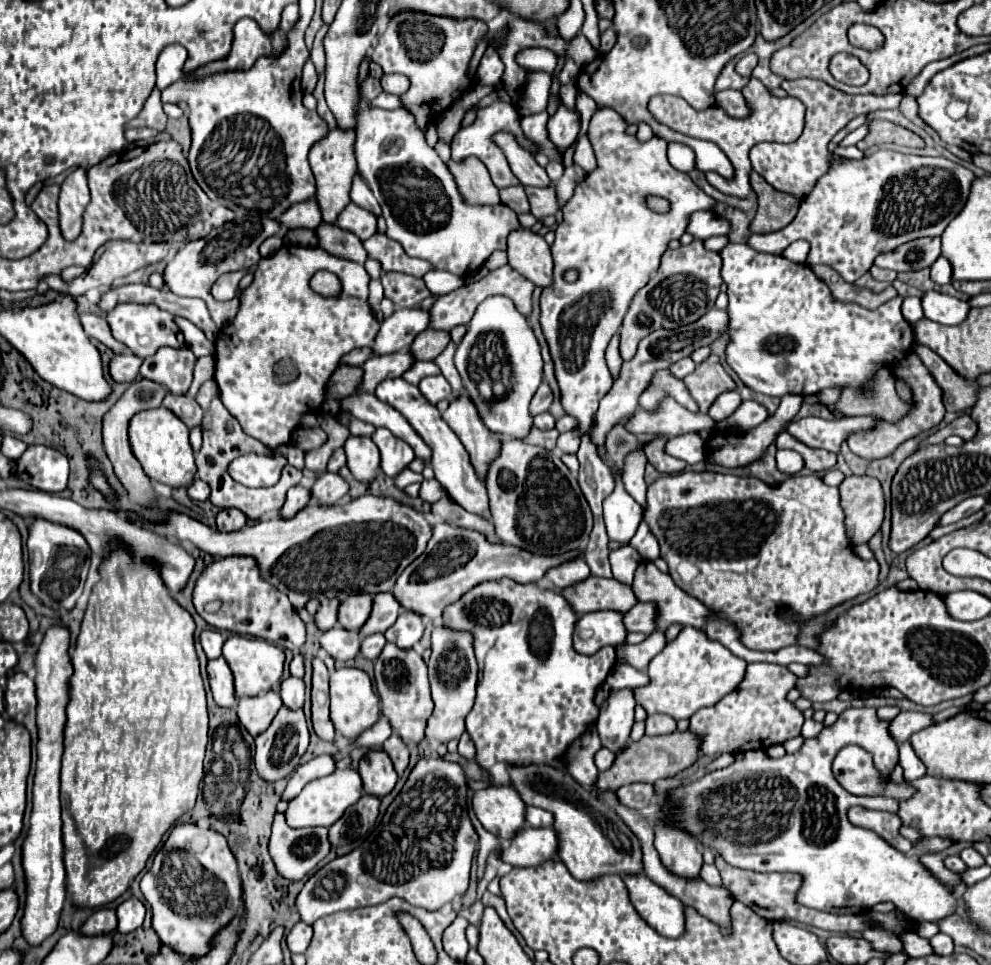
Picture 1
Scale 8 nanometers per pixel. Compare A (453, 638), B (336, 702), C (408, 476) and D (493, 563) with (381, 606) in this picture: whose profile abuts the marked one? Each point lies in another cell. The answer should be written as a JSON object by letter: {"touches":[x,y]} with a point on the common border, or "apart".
{"A":"apart","B":"apart","C":"apart","D":{"touches":[396,599]}}

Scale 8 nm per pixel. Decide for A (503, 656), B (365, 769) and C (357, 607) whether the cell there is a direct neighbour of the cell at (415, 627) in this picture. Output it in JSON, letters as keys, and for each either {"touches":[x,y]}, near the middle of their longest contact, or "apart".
{"A":"apart","B":"apart","C":"apart"}

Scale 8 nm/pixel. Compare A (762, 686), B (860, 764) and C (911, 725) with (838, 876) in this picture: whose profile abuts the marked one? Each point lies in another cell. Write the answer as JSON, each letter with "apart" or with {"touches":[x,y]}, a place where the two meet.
{"A":{"touches":[753,749]},"B":{"touches":[873,764]},"C":{"touches":[891,735]}}

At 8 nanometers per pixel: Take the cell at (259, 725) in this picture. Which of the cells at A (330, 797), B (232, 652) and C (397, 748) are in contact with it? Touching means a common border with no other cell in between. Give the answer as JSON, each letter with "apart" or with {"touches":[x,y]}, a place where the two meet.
{"A":"apart","B":{"touches":[261,693]},"C":"apart"}

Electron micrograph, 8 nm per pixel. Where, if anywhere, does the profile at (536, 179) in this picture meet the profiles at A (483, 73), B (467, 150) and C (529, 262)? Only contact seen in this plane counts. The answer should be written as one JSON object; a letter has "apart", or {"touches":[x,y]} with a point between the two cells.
{"A":"apart","B":{"touches":[505,155]},"C":"apart"}

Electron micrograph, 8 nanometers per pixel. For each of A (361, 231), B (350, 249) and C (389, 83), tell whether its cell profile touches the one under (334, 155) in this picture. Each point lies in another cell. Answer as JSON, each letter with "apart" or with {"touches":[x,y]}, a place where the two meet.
{"A":{"touches":[341,211]},"B":{"touches":[328,222]},"C":"apart"}

